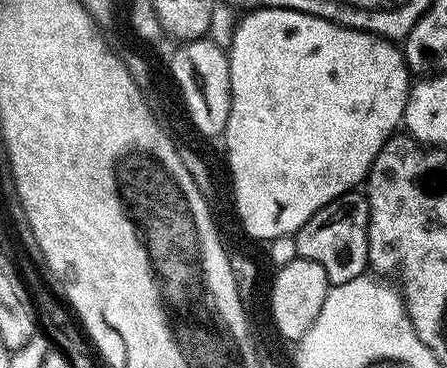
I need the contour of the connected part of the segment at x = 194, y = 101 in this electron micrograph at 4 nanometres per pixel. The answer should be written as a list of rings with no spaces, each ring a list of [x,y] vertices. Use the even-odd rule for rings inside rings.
[[[205,36],[194,41],[183,41],[170,62],[175,82],[181,83],[183,90],[186,91],[186,98],[191,108],[191,122],[198,132],[207,140],[214,140],[217,134],[218,137],[225,135],[230,111],[230,60],[227,51],[218,47],[210,37]]]

